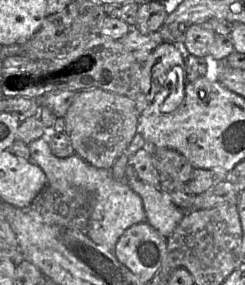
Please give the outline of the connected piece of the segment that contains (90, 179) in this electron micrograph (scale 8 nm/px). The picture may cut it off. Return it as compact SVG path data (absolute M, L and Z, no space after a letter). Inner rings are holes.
M47 137L32 141L28 147L31 160L45 173L47 185L58 190L84 189L91 195L92 209L86 234L94 243L113 251L126 229L146 221L141 197L126 182L115 180L111 170L94 167L76 153L67 158L58 158L51 152Z

